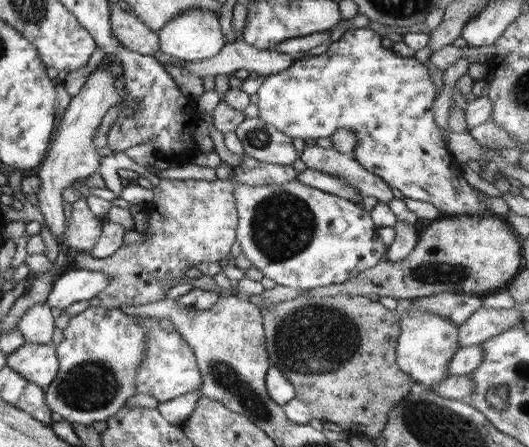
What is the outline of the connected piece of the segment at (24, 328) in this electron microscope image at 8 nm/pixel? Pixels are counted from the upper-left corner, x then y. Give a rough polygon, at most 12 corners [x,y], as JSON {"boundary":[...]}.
{"boundary":[[34,304],[17,327],[25,342],[53,344],[55,319]]}

